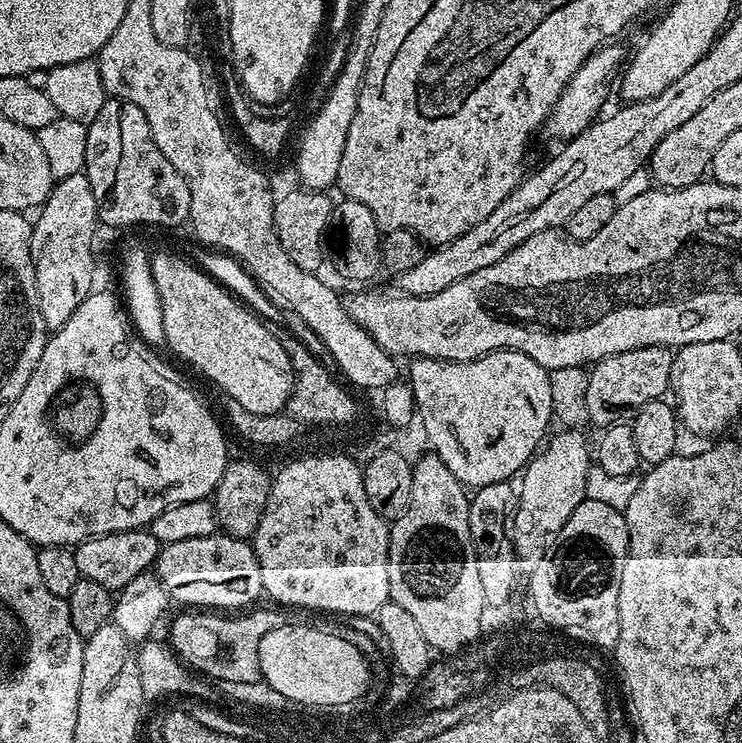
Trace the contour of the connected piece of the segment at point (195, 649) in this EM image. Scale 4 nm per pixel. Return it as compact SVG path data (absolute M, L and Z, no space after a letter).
M253 607L243 614L213 614L208 610L188 610L185 616L180 616L172 624L172 640L170 647L189 668L195 670L201 677L212 682L258 682L260 674L260 647L262 638L270 634L270 630L278 627L277 609Z

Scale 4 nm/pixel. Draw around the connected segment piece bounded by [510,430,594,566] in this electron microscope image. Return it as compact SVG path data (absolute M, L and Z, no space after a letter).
M560 430L560 433L553 438L552 441L549 439L547 443L543 445L542 450L537 451L536 455L528 461L526 467L523 469L522 477L524 476L524 481L521 482L520 488L518 484L518 499L516 501L516 513L512 516L512 527L510 529L512 534L512 546L516 549L516 558L517 561L523 562L524 560L528 563L528 566L534 566L542 558L542 554L552 545L554 538L558 534L558 530L562 530L562 526L566 526L566 518L570 518L570 514L574 514L574 510L579 504L586 499L586 474L588 473L589 468L593 467L594 456L590 451L590 444L587 444L584 441L585 433L583 431L569 431L569 430Z

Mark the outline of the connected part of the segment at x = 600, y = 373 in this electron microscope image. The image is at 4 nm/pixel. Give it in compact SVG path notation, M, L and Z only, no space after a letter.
M646 346L607 356L591 365L586 387L586 410L593 425L607 426L627 421L646 402L661 399L672 382L673 353L666 348Z

